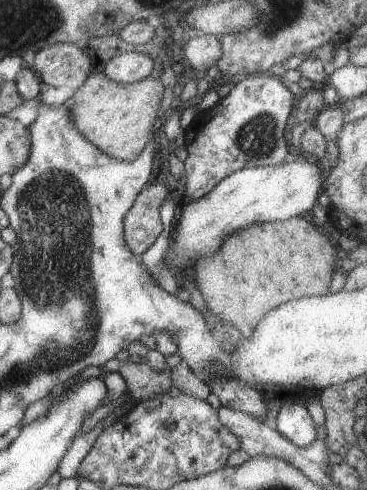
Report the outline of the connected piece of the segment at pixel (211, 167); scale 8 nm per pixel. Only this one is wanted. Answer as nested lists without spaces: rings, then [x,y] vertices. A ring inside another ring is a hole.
[[[269,73],[242,77],[232,83],[230,92],[208,110],[197,112],[185,129],[185,145],[188,158],[184,162],[186,196],[196,200],[207,195],[222,179],[245,168],[278,165],[292,158],[284,137],[287,119],[293,111],[296,96],[289,91],[283,79]]]

